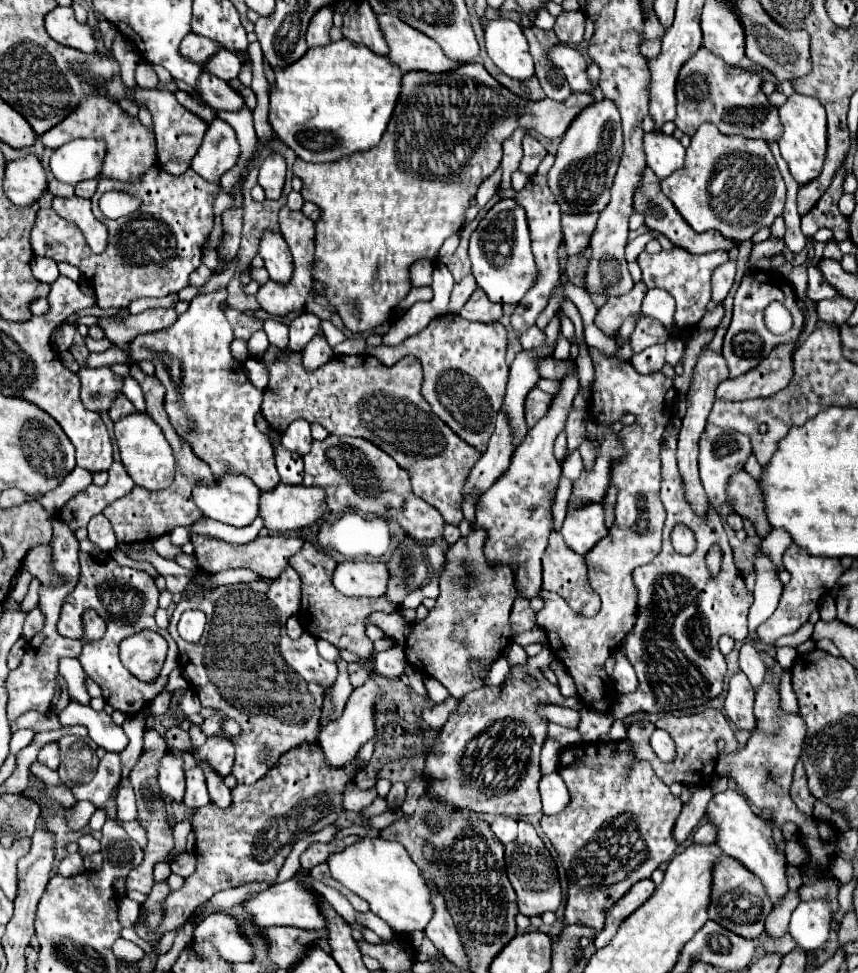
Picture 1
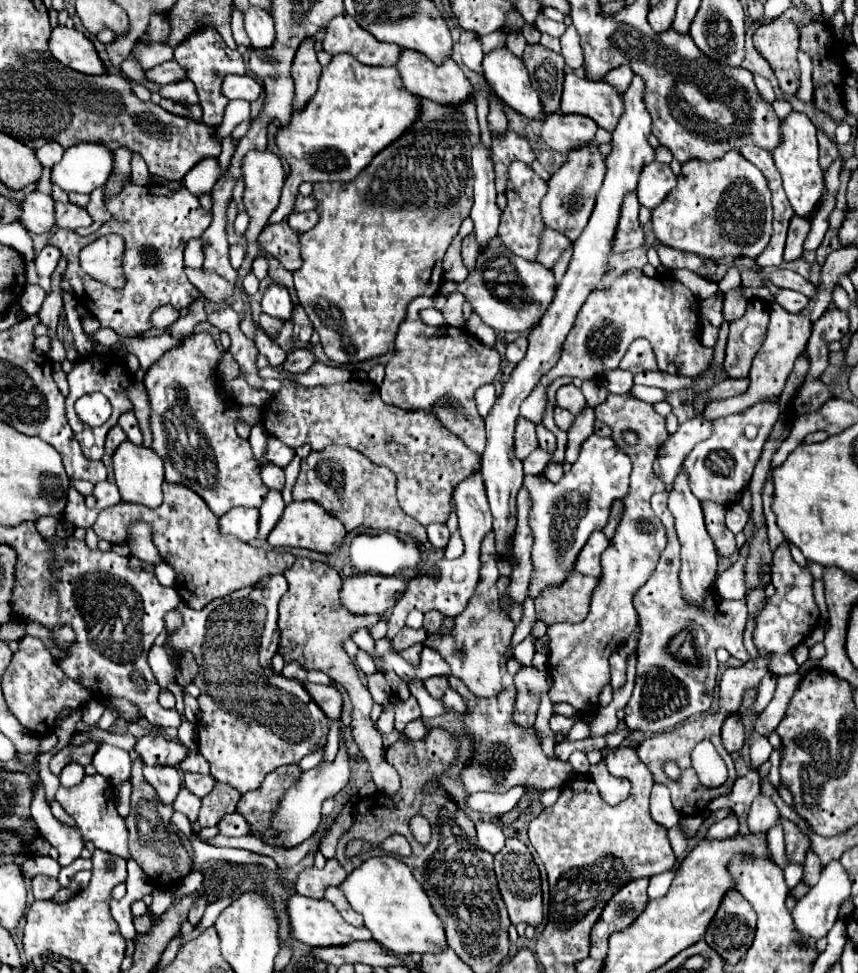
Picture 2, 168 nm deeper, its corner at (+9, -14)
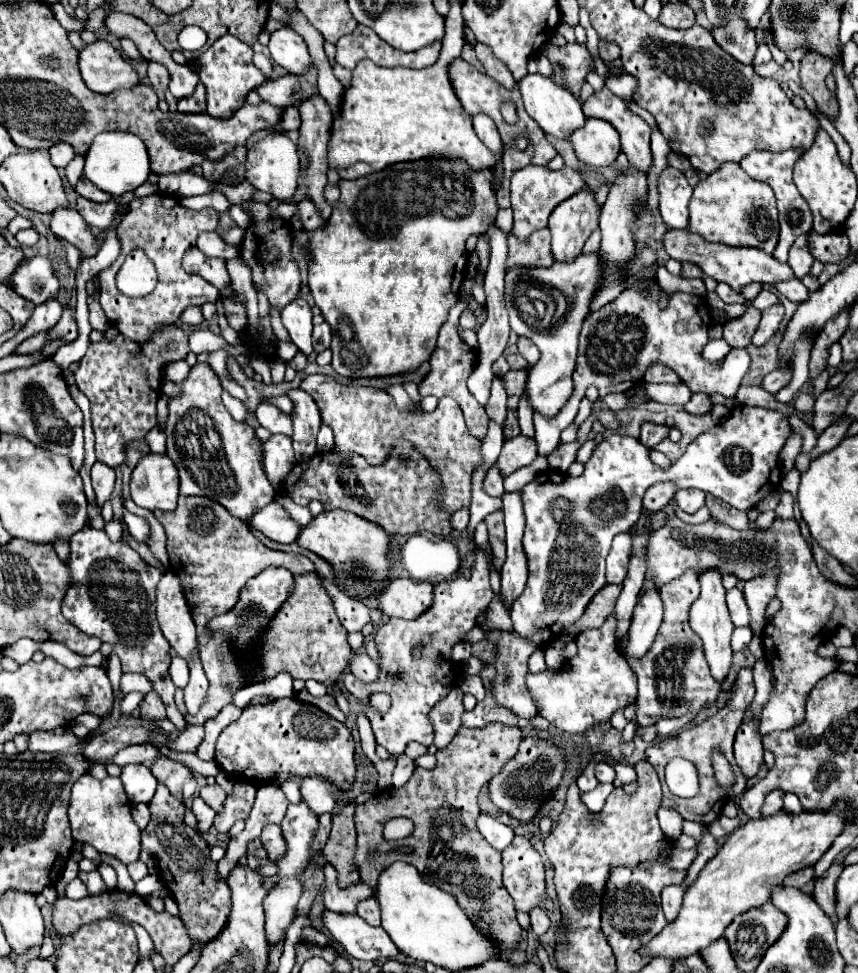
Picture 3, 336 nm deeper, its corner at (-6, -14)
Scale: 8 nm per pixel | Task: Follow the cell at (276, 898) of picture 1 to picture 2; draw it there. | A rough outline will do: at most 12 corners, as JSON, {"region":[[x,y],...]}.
{"region":[[289,898],[293,936],[313,948],[371,940],[329,900]]}

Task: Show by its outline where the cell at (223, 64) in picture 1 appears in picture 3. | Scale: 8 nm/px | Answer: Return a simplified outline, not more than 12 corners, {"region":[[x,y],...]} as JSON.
{"region":[[298,78],[264,80],[256,92],[264,102],[286,108],[296,102]]}

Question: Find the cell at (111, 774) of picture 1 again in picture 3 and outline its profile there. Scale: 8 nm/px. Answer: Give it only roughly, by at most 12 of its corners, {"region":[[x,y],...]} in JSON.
{"region":[[80,776],[70,796],[78,842],[124,864],[140,828],[120,778]]}

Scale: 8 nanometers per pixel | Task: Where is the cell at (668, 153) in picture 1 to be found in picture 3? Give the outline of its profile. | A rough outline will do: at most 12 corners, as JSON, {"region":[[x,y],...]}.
{"region":[[668,166],[658,178],[660,216],[684,230],[692,186]]}

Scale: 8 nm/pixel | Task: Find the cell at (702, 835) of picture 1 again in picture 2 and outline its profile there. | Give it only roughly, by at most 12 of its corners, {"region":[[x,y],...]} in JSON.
{"region":[[731,812],[709,828],[707,838],[725,838],[739,832],[739,816]]}

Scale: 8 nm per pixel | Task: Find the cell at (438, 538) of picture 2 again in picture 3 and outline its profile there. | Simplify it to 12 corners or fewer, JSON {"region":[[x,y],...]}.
{"region":[[466,508],[454,512],[450,524],[454,530],[464,532],[468,526]]}

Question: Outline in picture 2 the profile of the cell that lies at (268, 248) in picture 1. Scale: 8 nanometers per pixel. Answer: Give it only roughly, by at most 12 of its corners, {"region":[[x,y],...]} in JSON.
{"region":[[269,286],[263,312],[291,320],[293,304],[285,286]]}

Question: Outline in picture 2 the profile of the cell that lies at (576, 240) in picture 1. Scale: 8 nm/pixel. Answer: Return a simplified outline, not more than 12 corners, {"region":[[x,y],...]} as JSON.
{"region":[[547,228],[541,234],[537,262],[553,268],[571,242]]}

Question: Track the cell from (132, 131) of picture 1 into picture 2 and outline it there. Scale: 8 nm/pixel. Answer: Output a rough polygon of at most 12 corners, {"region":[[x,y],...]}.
{"region":[[57,142],[35,150],[43,166],[53,168],[63,148]]}

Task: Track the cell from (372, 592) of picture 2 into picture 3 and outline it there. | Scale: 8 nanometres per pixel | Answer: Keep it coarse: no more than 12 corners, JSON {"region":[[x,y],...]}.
{"region":[[388,580],[382,614],[412,620],[432,604],[432,584]]}

